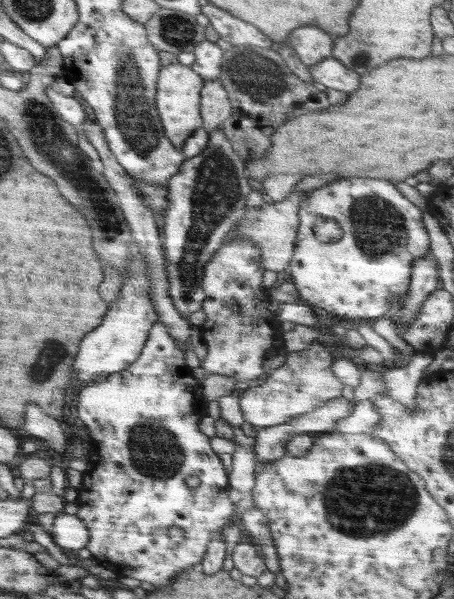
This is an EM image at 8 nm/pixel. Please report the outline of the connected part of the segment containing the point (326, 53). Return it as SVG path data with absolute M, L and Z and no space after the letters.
M305 26L291 32L291 36L285 43L291 46L299 60L309 67L331 57L334 37L331 34L325 34L315 26Z

